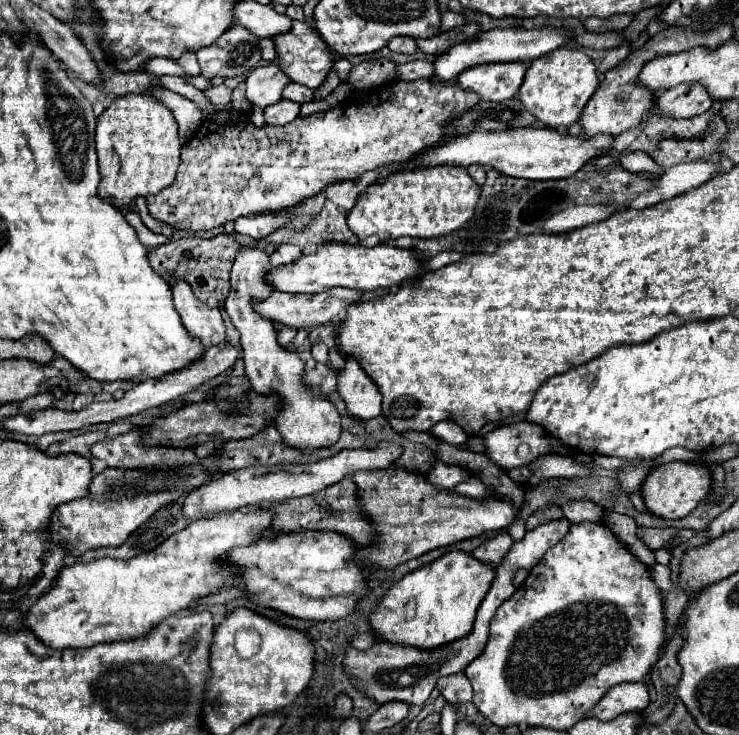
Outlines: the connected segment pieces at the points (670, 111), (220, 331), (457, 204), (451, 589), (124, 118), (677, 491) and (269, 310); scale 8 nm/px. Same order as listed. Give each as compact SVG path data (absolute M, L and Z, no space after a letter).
M676 85L666 93L658 93L654 103L662 117L690 119L694 115L706 113L714 101L706 97L706 89L702 89L702 85Z
M168 275L170 289L174 293L174 305L176 311L182 317L182 323L186 329L202 341L202 345L208 349L212 345L220 345L226 341L226 329L222 323L222 315L218 307L206 307L202 301L198 301L186 285L186 281L176 279L174 275Z
M436 165L396 171L362 191L362 197L358 197L346 223L360 241L370 235L378 235L382 241L398 237L438 237L466 225L474 215L480 191L482 189L468 177L464 167Z
M450 551L396 581L368 617L368 625L386 643L436 649L436 645L446 645L446 641L456 641L470 633L476 609L494 577L496 569L476 561L470 553Z
M150 93L122 95L98 117L96 123L96 153L100 163L100 199L118 209L128 207L136 195L146 197L168 187L180 165L182 143L172 111L156 101Z
M668 463L668 465L658 465L652 469L652 473L646 477L642 485L642 497L646 509L660 517L660 519L682 519L690 515L700 501L704 501L710 493L710 469L706 465L694 465L694 463Z
M336 287L336 289L328 289L324 293L314 293L314 295L296 295L296 293L280 293L280 291L272 291L272 295L262 301L262 303L256 303L256 311L274 321L274 323L280 323L280 325L290 325L294 329L308 329L308 327L314 327L314 325L324 325L324 323L336 323L338 321L338 315L352 303L358 303L362 301L364 293L358 293L354 289L342 289L342 287Z

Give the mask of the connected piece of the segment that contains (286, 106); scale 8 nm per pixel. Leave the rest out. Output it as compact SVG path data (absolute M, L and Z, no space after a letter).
M282 99L270 107L264 109L264 119L268 125L286 125L290 121L294 121L300 113L300 105L288 99Z

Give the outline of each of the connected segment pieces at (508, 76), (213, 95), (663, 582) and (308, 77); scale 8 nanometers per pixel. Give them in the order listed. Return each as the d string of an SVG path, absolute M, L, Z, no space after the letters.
M486 63L460 73L458 85L476 91L486 101L506 101L518 93L524 73L526 63Z
M218 85L218 87L212 87L204 93L214 105L228 105L230 103L230 89L226 85Z
M654 563L652 567L650 567L650 575L652 575L652 581L660 587L660 591L670 591L672 589L672 579L670 579L670 569L666 567L666 565L658 565L658 563Z
M294 21L292 31L274 37L274 41L276 41L276 51L278 51L278 63L286 71L288 77L292 77L296 83L312 87L312 89L318 89L324 83L328 71L334 65L334 55L332 55L330 47L320 39L320 35L312 27L308 27L302 21Z

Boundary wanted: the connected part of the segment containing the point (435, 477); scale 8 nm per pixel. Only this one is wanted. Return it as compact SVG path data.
M436 461L434 469L428 471L428 481L440 489L454 489L460 481L464 481L468 477L470 477L470 473L466 469L444 465L442 461Z

